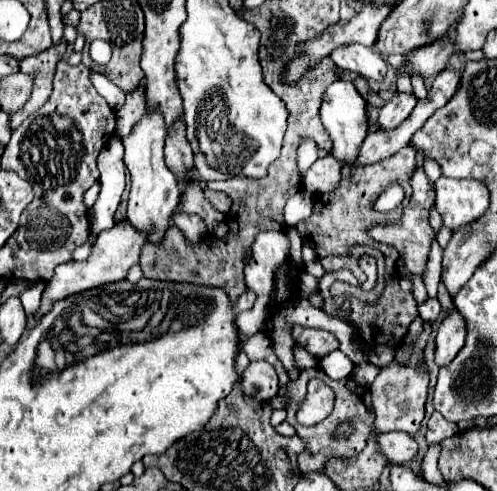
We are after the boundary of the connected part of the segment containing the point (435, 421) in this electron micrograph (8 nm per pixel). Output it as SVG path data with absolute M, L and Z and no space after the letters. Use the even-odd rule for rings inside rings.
M434 412L432 418L428 420L428 432L426 432L426 440L428 444L434 442L442 442L444 438L450 438L458 432L458 424L446 420L440 412Z

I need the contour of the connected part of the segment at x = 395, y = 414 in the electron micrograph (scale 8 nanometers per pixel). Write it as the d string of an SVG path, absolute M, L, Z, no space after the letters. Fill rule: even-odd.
M393 360L389 366L380 368L380 374L370 386L372 394L372 406L376 412L376 428L380 432L392 432L392 430L404 430L408 434L416 434L420 428L420 422L424 420L424 404L426 404L426 392L428 392L428 368L426 362L422 362L420 368L397 368Z

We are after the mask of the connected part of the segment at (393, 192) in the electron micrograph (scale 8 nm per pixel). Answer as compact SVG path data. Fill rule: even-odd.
M392 182L388 184L382 194L374 200L374 210L376 212L390 212L394 210L396 206L400 206L404 200L404 188L398 184L398 182Z

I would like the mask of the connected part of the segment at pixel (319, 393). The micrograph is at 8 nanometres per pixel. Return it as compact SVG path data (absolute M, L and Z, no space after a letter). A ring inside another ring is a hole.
M311 379L307 385L304 404L300 406L296 418L302 426L316 426L326 416L330 416L334 404L334 394L328 386L319 379Z

